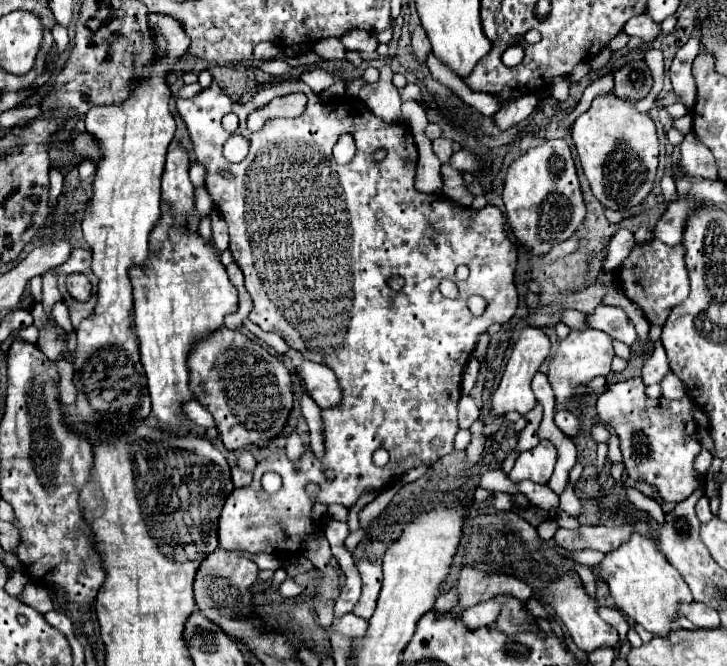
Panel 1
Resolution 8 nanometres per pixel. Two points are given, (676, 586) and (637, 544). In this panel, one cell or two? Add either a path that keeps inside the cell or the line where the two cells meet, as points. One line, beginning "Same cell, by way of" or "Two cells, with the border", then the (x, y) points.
Same cell, by way of (647, 571)

